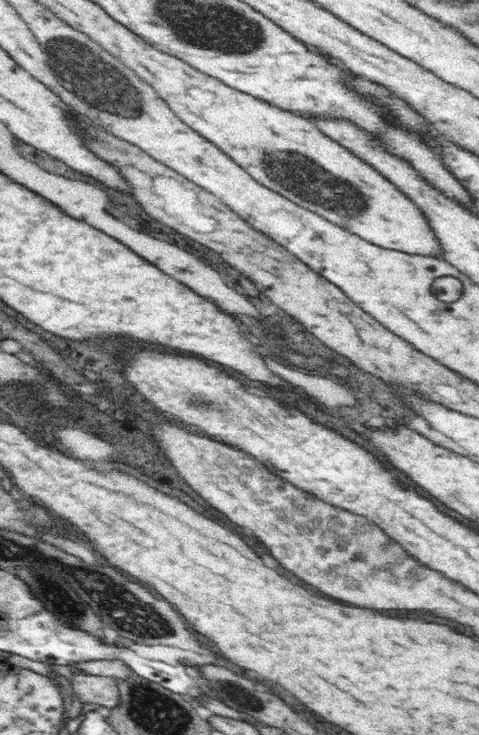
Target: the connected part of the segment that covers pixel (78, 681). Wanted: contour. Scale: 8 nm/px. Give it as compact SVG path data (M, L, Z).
M76 672L71 678L71 686L75 696L77 696L82 704L96 704L100 706L100 709L107 712L109 709L113 709L118 704L118 679L107 676L94 676L90 674L84 674L82 672Z

